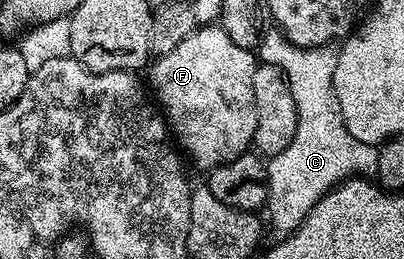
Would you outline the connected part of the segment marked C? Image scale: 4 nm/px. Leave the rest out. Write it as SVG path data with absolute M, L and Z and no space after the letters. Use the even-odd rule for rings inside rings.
M279 30L268 31L263 38L263 43L257 49L258 59L262 63L276 64L283 68L289 82L289 90L293 94L293 102L297 106L295 140L289 142L289 146L285 146L285 150L281 154L270 157L266 161L267 203L265 212L271 215L270 231L272 228L277 234L276 237L279 238L292 236L301 226L301 222L305 222L309 210L313 210L313 206L317 206L317 202L326 192L354 176L370 177L377 166L378 147L365 142L357 142L349 134L347 128L340 126L343 115L341 114L341 106L337 102L337 94L333 90L333 70L335 69L336 55L336 49L331 46L298 48L297 45L291 44Z

